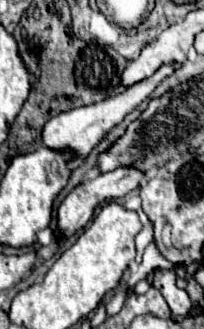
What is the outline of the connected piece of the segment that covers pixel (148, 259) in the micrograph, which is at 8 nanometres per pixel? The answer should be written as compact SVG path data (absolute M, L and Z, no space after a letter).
M152 242L145 249L142 256L142 262L139 265L138 270L133 272L127 280L127 297L133 293L134 286L140 280L145 279L151 271L157 268L171 270L174 268L174 264L165 259L157 249L155 243Z

